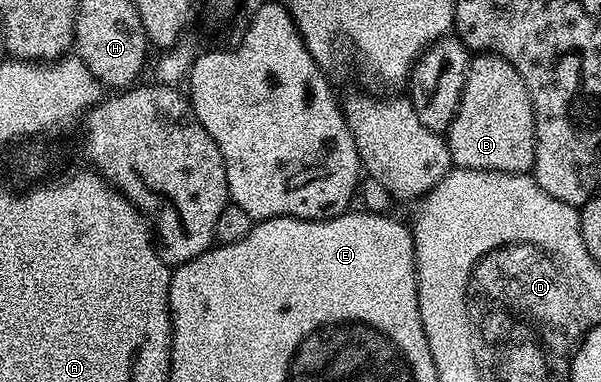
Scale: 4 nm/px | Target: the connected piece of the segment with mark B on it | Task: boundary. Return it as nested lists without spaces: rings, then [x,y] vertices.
[[[495,52],[470,57],[459,109],[445,133],[451,163],[469,170],[530,173],[535,167],[535,111],[517,70]]]

